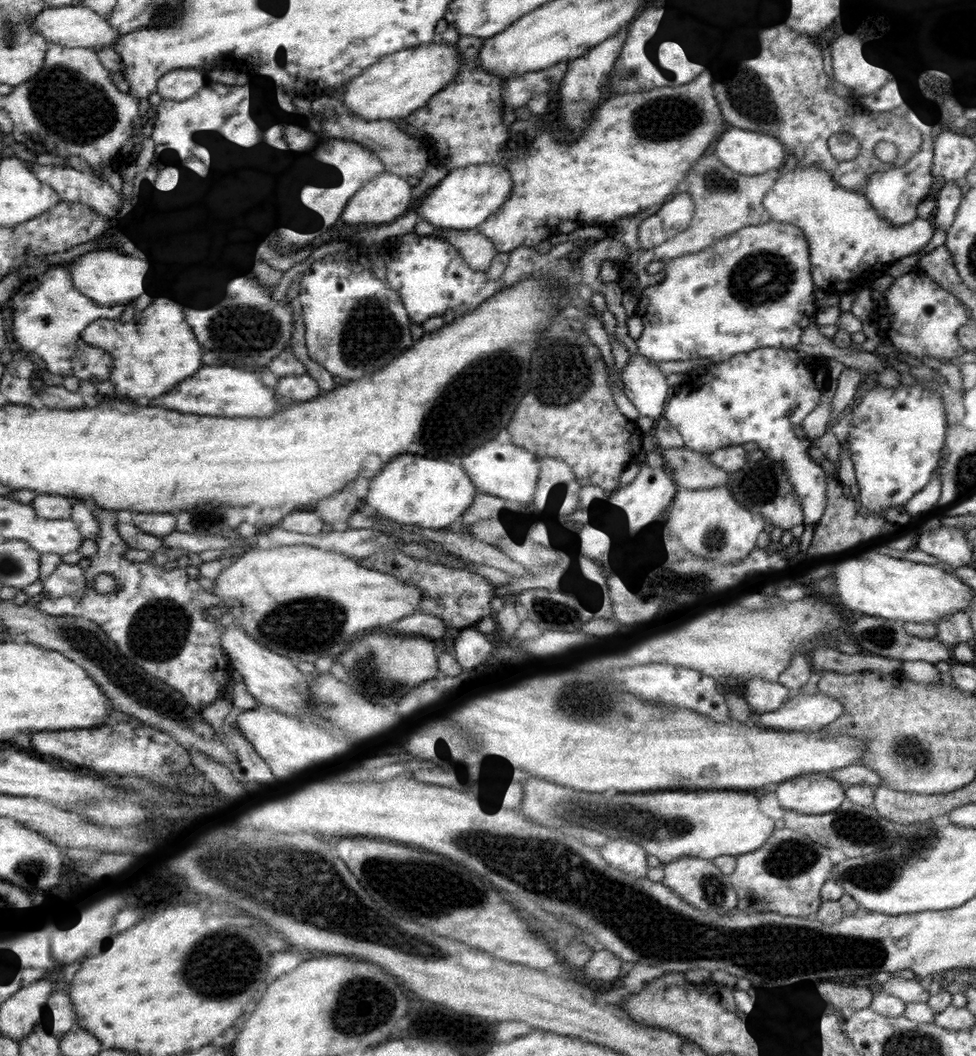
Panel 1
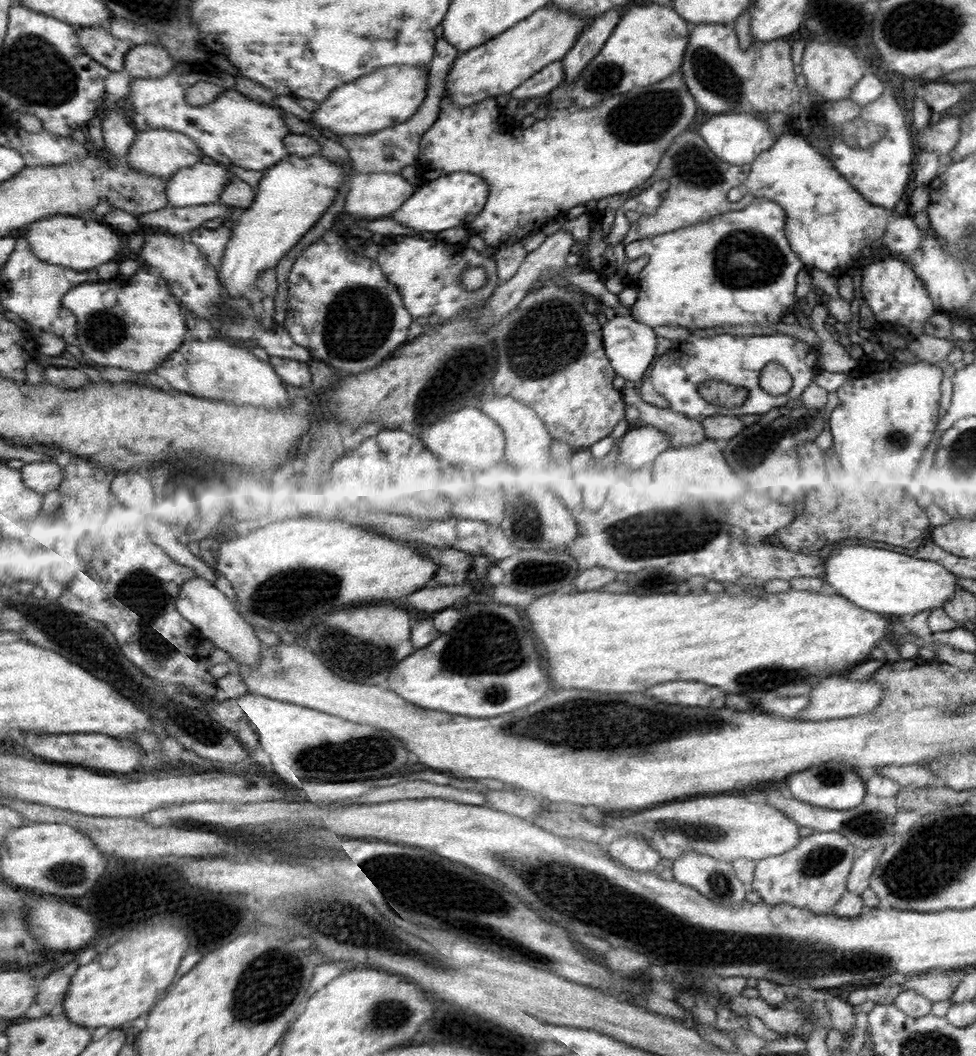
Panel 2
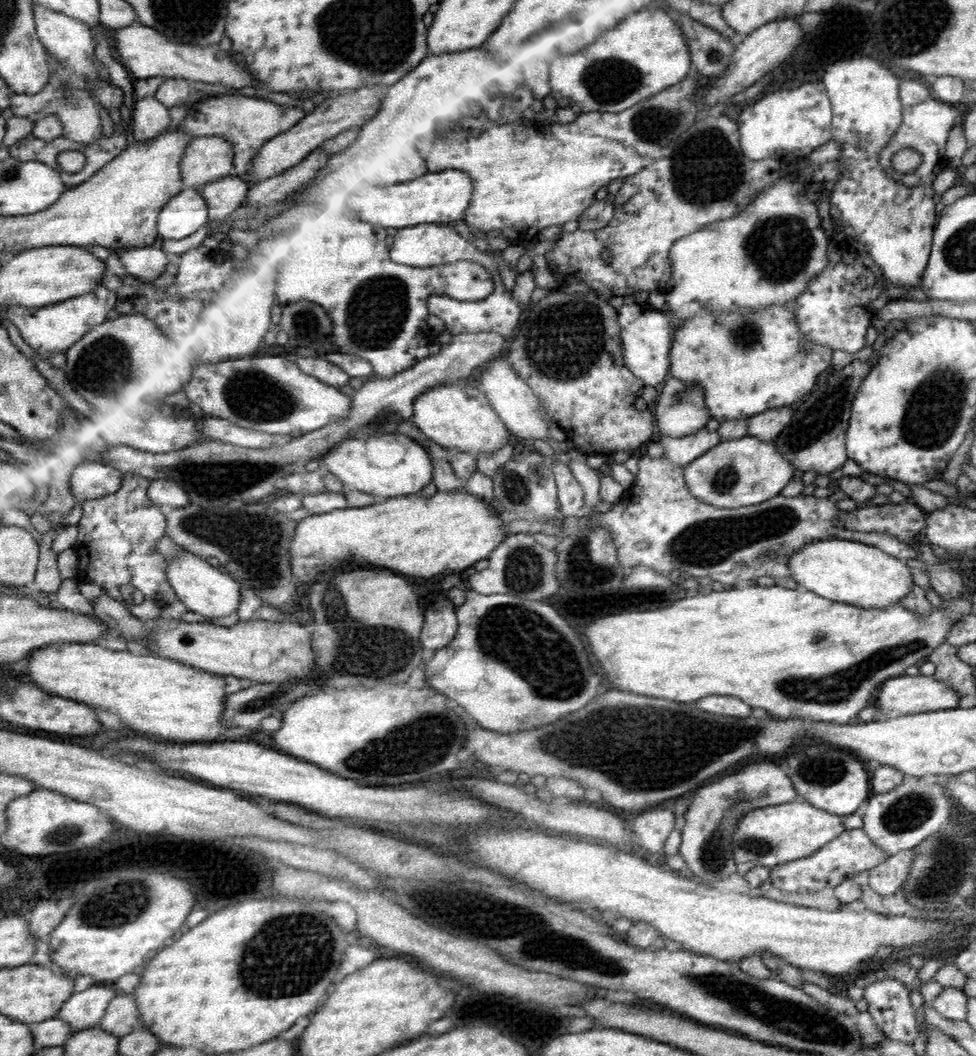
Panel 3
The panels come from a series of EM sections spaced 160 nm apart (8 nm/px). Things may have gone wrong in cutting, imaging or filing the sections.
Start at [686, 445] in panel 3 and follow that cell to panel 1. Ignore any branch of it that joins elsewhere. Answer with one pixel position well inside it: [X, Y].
[635, 507]

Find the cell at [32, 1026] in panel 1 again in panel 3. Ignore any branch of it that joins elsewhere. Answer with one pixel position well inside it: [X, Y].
[84, 1011]

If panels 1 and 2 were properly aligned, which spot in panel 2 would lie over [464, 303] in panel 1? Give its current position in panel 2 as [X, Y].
[455, 290]

